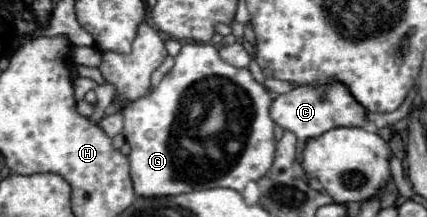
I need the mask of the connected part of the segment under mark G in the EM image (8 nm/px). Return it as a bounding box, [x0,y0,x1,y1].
[123,43,275,197]

